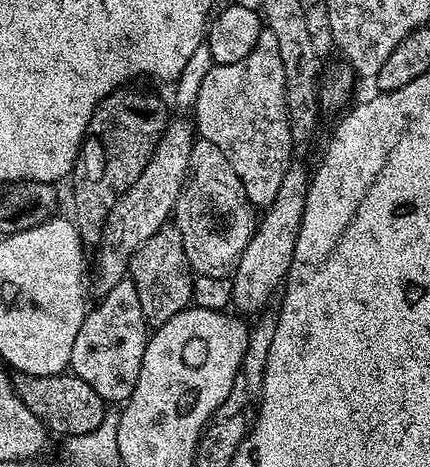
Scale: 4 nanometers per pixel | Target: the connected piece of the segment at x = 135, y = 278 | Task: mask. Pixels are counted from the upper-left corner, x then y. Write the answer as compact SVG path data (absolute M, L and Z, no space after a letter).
M168 222L143 243L133 254L129 278L137 286L137 298L141 298L141 310L148 325L158 326L173 318L179 311L185 311L192 303L191 263L185 254L185 242L181 242L181 230Z

